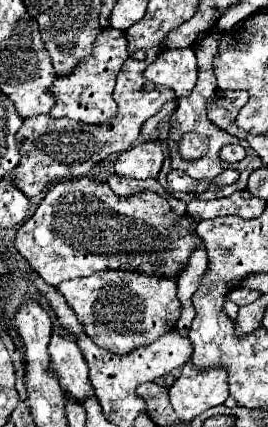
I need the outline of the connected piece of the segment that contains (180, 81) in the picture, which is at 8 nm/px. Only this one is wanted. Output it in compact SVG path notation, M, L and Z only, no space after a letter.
M165 49L145 69L145 77L157 85L171 87L177 97L193 91L197 81L197 57L193 49Z

